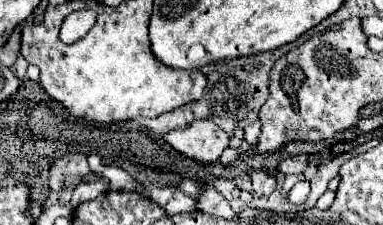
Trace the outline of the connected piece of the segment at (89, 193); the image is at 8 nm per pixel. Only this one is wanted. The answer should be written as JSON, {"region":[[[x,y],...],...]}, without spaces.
{"region":[[[98,178],[98,180],[92,180],[92,182],[82,182],[82,184],[76,186],[76,190],[72,194],[72,206],[76,208],[82,202],[94,200],[100,194],[104,194],[106,190],[108,190],[108,180],[104,180],[104,178]]]}

